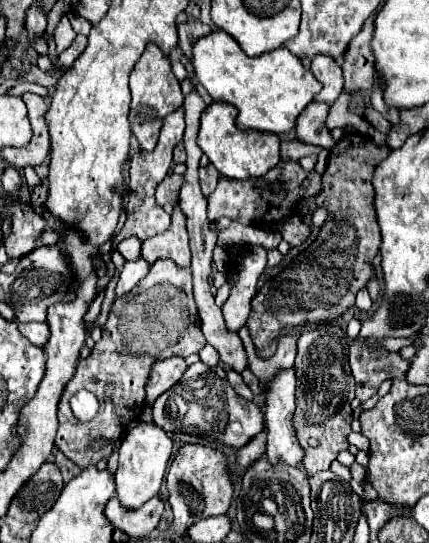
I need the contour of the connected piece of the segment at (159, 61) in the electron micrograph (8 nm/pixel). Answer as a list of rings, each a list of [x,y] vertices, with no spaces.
[[[147,43],[145,53],[141,55],[141,59],[137,61],[133,73],[131,73],[131,129],[141,145],[143,151],[153,151],[157,145],[157,137],[159,137],[159,129],[163,125],[163,119],[173,113],[177,107],[183,105],[183,93],[179,87],[179,81],[175,79],[173,71],[171,71],[171,59],[169,55],[163,55],[163,51],[159,47],[155,47],[153,43]]]

